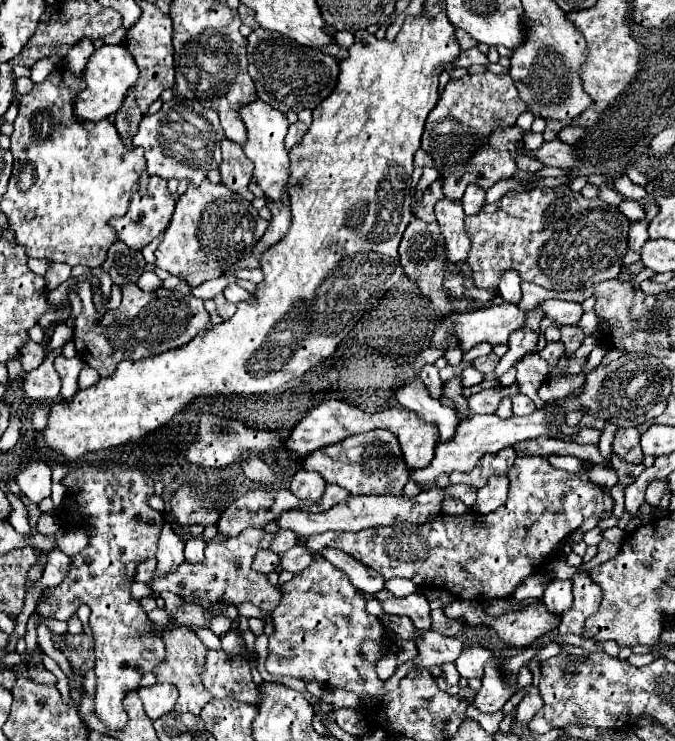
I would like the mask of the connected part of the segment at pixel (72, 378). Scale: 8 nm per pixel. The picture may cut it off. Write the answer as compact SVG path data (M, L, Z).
M58 355L54 359L54 369L58 371L58 375L62 379L62 391L60 391L60 395L64 399L70 399L78 391L78 375L80 375L82 367L84 367L84 363L78 357L66 359L64 355Z

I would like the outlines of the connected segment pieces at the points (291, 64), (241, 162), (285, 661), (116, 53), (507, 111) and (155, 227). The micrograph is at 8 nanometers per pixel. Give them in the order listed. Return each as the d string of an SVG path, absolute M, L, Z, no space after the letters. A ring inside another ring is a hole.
M260 27L248 35L248 61L248 73L256 85L258 99L266 101L268 97L268 105L274 109L314 109L332 93L340 73L334 57L296 45L296 41Z
M224 139L220 143L220 147L222 147L222 163L220 163L218 171L220 171L222 183L230 191L252 201L254 195L248 191L248 185L250 185L250 179L252 179L252 169L254 169L252 161L244 155L242 145L236 145L234 141Z
M314 555L312 565L304 569L304 573L296 573L288 583L282 585L282 601L272 611L272 625L274 633L270 635L268 643L268 657L266 657L266 671L272 675L292 675L292 677L314 677L322 687L330 689L346 689L354 693L368 693L378 695L382 689L382 681L376 677L376 665L368 663L360 657L360 639L386 639L386 631L376 617L366 613L366 597L350 583L348 575L326 561L322 555Z
M102 45L88 59L82 79L86 87L74 97L74 115L80 121L100 121L120 109L128 89L138 79L138 67L132 61L132 55L128 53L128 49L124 49L124 45Z
M484 71L480 75L464 75L458 81L450 81L442 93L442 99L438 105L430 111L426 119L426 129L422 135L422 149L436 161L438 171L440 165L452 167L458 163L468 161L472 155L472 147L484 143L486 135L496 131L494 119L500 119L500 127L512 127L516 123L516 117L524 113L528 105L518 97L518 91L514 87L514 81L508 73L492 73Z
M154 175L154 177L150 177L150 181L148 181L148 191L146 191L146 195L134 193L128 213L120 218L112 218L110 224L116 233L118 233L118 239L120 239L120 241L124 241L124 243L126 243L128 247L132 247L132 249L140 249L140 251L142 251L148 243L152 243L152 241L168 227L168 223L170 223L170 219L172 219L172 213L174 213L174 205L176 205L176 197L170 195L170 191L168 191L168 187L166 187L166 181ZM140 215L144 215L144 219L142 219L140 223L136 223Z

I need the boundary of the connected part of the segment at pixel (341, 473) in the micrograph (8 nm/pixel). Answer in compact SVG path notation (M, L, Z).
M376 429L360 435L352 435L336 445L328 445L310 453L304 459L304 469L318 471L328 483L336 483L348 489L352 495L404 495L404 485L410 477L398 439L392 437L390 431Z

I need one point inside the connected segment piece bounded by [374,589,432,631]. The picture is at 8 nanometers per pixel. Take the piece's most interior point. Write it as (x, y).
(415, 606)

